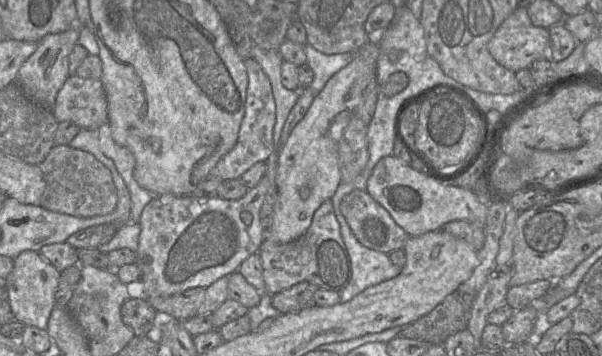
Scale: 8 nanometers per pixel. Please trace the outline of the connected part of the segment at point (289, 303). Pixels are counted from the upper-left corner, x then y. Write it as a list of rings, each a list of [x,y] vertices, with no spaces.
[[[300,282],[271,296],[272,306],[280,314],[298,312],[315,306],[314,293],[319,288],[310,282]]]

